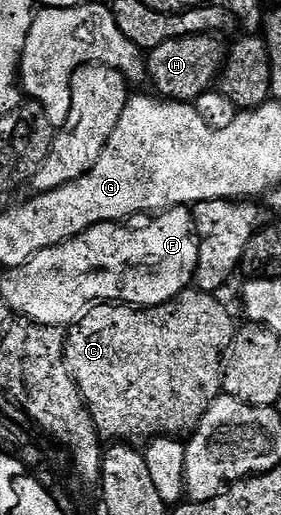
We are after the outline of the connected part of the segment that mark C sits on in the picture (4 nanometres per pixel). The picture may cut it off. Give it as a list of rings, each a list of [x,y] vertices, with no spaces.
[[[190,289],[173,302],[152,309],[107,302],[90,307],[68,328],[65,361],[102,440],[141,445],[150,439],[185,437],[196,431],[209,406],[222,394],[223,360],[235,334],[233,319],[217,298],[208,291]]]

